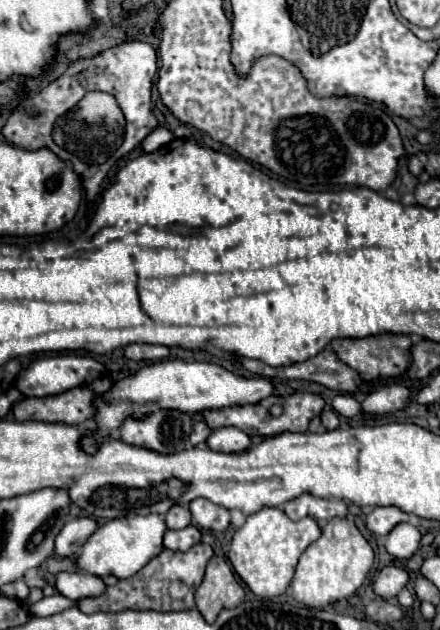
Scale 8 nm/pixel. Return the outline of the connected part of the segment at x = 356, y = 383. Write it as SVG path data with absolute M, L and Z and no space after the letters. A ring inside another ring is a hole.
M326 347L320 351L316 357L310 357L302 363L294 363L288 367L270 367L262 361L252 361L252 359L240 359L242 367L254 375L260 377L280 377L280 379L306 379L306 381L316 381L320 385L326 385L336 391L366 391L366 383L358 377L356 371L352 371L348 365L338 361L334 351Z

